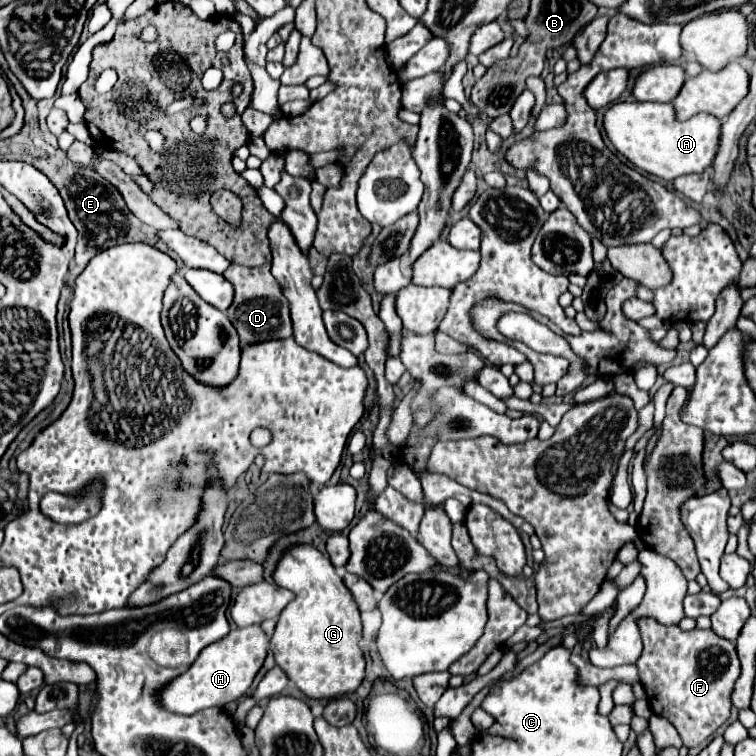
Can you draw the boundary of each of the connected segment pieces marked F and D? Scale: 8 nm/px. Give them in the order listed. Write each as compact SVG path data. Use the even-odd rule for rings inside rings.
M639 617L637 625L639 625L641 637L643 637L643 653L637 661L637 667L639 667L641 685L649 697L651 709L675 725L685 747L697 747L699 743L707 741L721 725L725 725L731 715L731 699L729 697L733 691L733 683L737 681L739 671L741 671L735 645L731 641L719 637L711 629L681 631L677 625L665 627L649 617Z
M263 263L259 267L231 265L223 275L235 285L235 299L231 309L227 309L227 315L241 337L241 345L249 345L251 341L285 339L291 335L289 301L285 299L281 285L271 275L271 263Z

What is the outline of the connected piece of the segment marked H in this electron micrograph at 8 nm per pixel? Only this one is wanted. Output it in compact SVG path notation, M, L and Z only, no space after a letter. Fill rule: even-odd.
M251 625L245 629L233 629L227 637L223 637L217 643L211 643L205 647L197 661L167 689L161 693L163 707L171 709L173 713L183 713L183 715L193 715L195 711L207 709L207 707L225 707L231 701L237 701L243 697L259 669L263 667L263 661L267 657L269 649L269 637L261 629L261 625Z

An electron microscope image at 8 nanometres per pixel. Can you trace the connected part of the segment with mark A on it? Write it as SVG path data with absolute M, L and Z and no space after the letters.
M631 101L611 105L603 117L603 127L613 147L635 167L665 181L673 181L687 173L701 173L711 165L719 143L721 121L707 113L699 113L681 123L675 121L675 111L669 103Z

